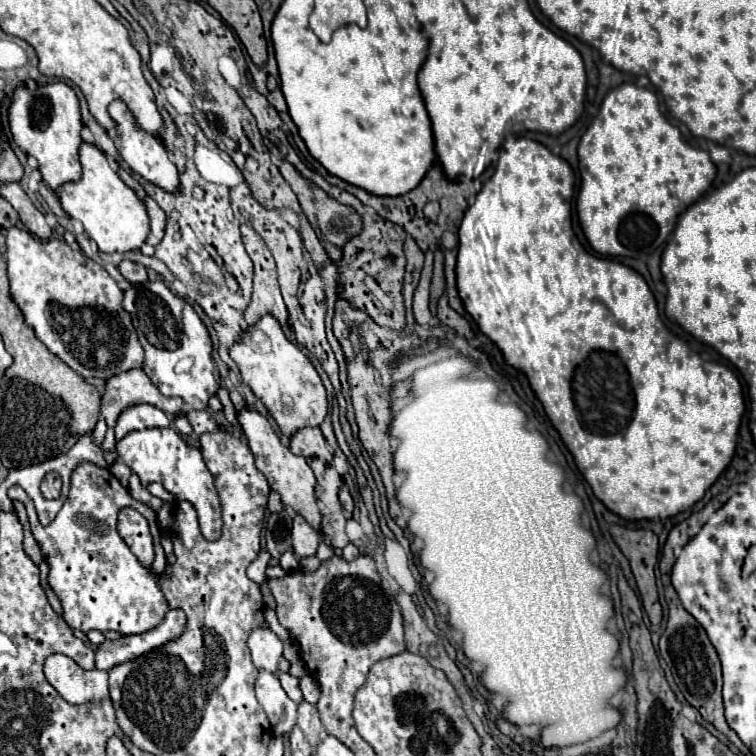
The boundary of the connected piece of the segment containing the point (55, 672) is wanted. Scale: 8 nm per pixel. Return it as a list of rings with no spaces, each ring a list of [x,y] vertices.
[[[61,653],[47,657],[45,677],[59,691],[59,695],[73,705],[91,703],[109,697],[107,671],[97,671],[97,669],[87,671],[79,667],[71,657]]]

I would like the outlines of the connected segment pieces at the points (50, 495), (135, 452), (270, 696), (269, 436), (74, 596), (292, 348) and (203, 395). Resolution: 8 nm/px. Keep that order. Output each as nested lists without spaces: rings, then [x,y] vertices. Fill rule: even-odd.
[[[51,471],[51,473],[47,473],[43,477],[41,493],[43,493],[45,499],[57,499],[59,497],[59,493],[61,493],[61,477],[59,477],[59,473]]]
[[[171,427],[165,429],[145,429],[145,431],[131,431],[121,441],[115,443],[117,461],[125,463],[141,481],[143,487],[149,483],[161,483],[167,491],[171,491],[179,501],[191,501],[199,515],[201,533],[205,539],[215,541],[221,537],[221,503],[213,483],[213,475],[203,463],[201,451],[189,447],[179,433]]]
[[[259,671],[255,691],[257,691],[257,701],[261,703],[271,721],[273,733],[285,735],[287,731],[291,731],[297,721],[297,703],[293,703],[287,697],[277,675],[269,671]]]
[[[243,409],[237,413],[237,417],[239,417],[239,423],[241,423],[243,433],[247,437],[249,449],[255,455],[255,465],[267,477],[271,489],[281,495],[281,501],[285,507],[293,507],[301,517],[305,517],[305,521],[315,531],[321,533],[321,511],[317,507],[317,497],[315,497],[315,475],[313,475],[311,467],[307,465],[307,461],[303,457],[293,455],[289,451],[289,447],[281,445],[279,437],[275,435],[275,431],[267,423],[267,419],[263,415],[259,415],[257,411]]]
[[[81,463],[71,475],[71,493],[57,513],[55,521],[41,525],[33,501],[21,487],[9,489],[11,501],[21,501],[29,513],[31,531],[41,545],[43,557],[49,563],[49,585],[57,593],[63,619],[69,627],[99,631],[119,631],[123,635],[137,635],[155,629],[169,611],[169,603],[157,585],[159,573],[165,569],[165,553],[159,543],[157,515],[151,507],[135,501],[129,491],[107,471],[91,463]],[[123,507],[135,507],[151,527],[155,561],[151,569],[145,569],[131,553],[125,541],[117,533],[117,515]]]
[[[263,315],[253,327],[249,327],[229,353],[239,365],[243,383],[251,387],[257,399],[261,399],[283,435],[291,437],[303,427],[319,427],[323,423],[327,415],[327,397],[321,377],[307,355],[283,335],[273,315]]]
[[[147,281],[125,291],[123,307],[133,315],[139,341],[145,349],[143,371],[167,397],[181,397],[193,409],[207,409],[207,401],[221,387],[211,357],[211,337],[195,313],[181,297],[173,295],[163,281]]]

